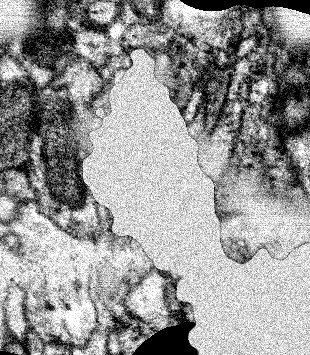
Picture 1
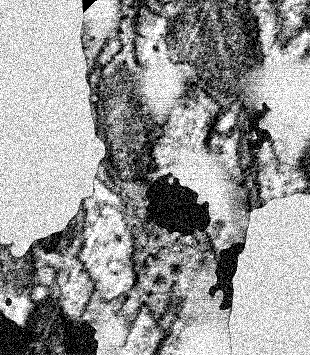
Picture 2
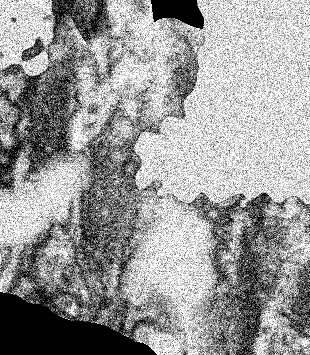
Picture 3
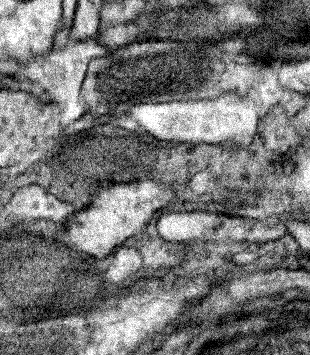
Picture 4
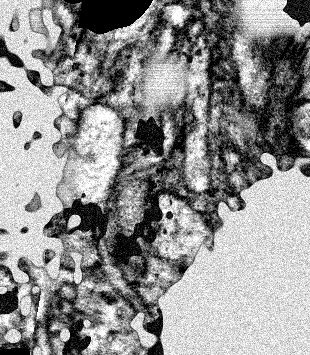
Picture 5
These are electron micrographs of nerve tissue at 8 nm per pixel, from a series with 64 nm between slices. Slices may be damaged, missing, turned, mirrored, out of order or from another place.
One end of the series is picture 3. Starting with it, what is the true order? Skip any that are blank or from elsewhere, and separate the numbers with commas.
3, 2, 4, 1, 5

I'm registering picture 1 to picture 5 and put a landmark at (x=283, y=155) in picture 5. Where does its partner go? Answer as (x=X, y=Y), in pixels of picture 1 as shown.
(x=309, y=175)

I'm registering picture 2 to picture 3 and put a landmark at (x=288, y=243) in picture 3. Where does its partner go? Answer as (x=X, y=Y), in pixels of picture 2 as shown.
(x=282, y=146)

